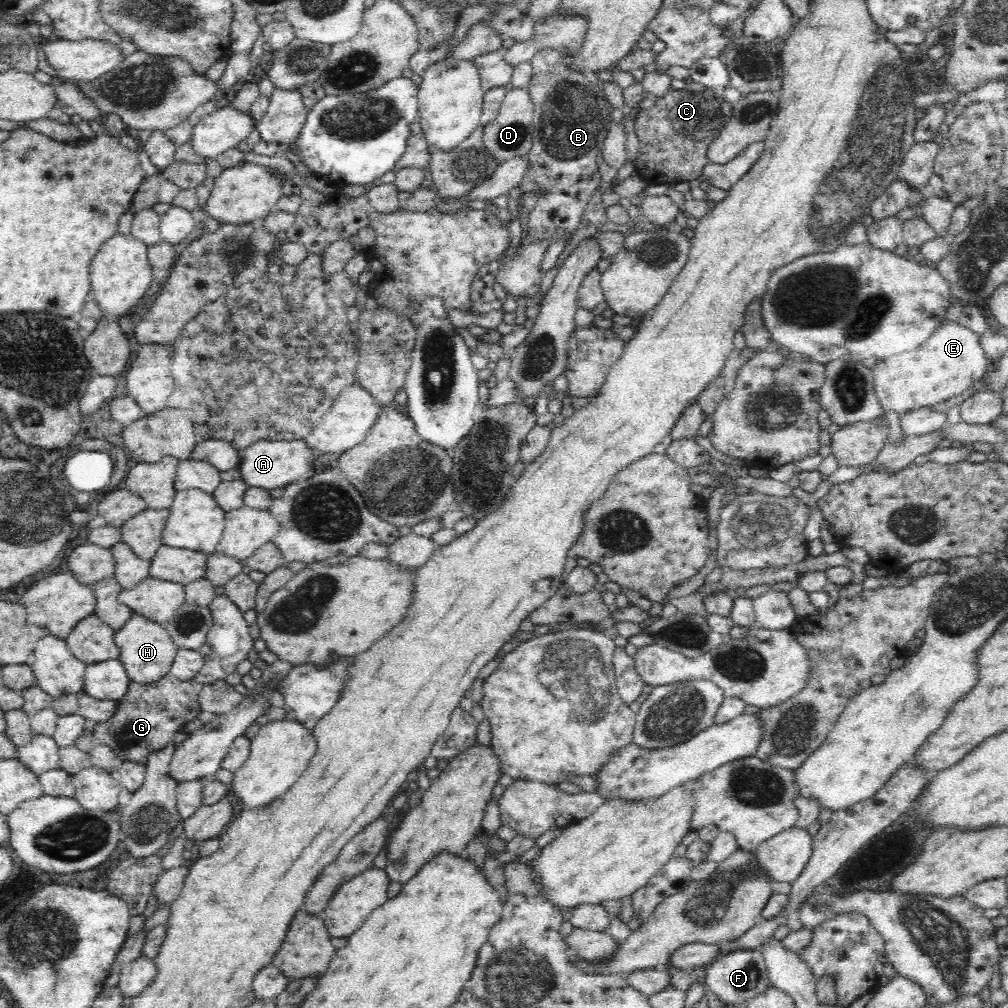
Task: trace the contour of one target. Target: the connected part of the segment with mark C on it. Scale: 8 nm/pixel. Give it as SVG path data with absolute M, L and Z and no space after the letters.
M693 82L681 90L668 89L664 96L655 98L654 106L651 108L636 110L633 119L635 121L635 133L639 138L639 150L634 163L638 174L650 185L671 185L677 182L700 179L703 166L710 163L707 157L710 143L719 135L731 117L731 108L732 103L725 98L716 96L704 84Z

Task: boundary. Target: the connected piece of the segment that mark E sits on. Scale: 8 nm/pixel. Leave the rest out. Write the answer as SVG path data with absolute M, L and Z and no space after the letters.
M946 319L916 350L879 360L871 370L882 408L901 415L962 394L991 368L990 359L980 345L980 334Z

